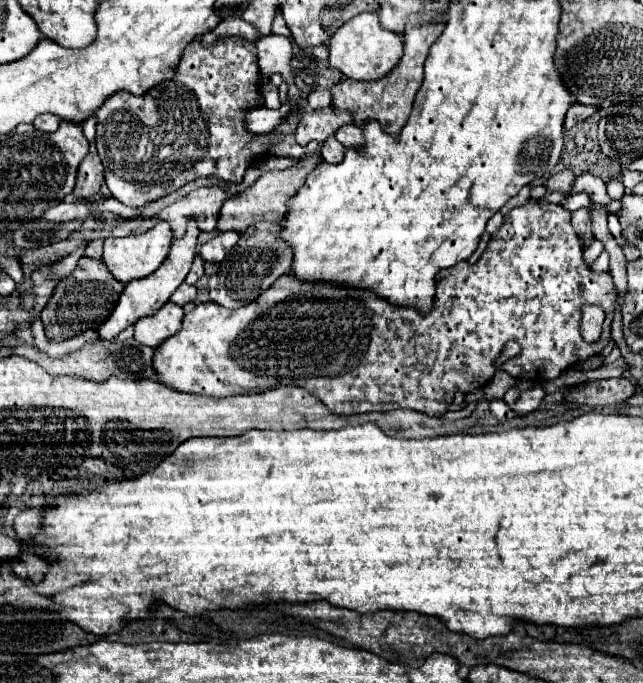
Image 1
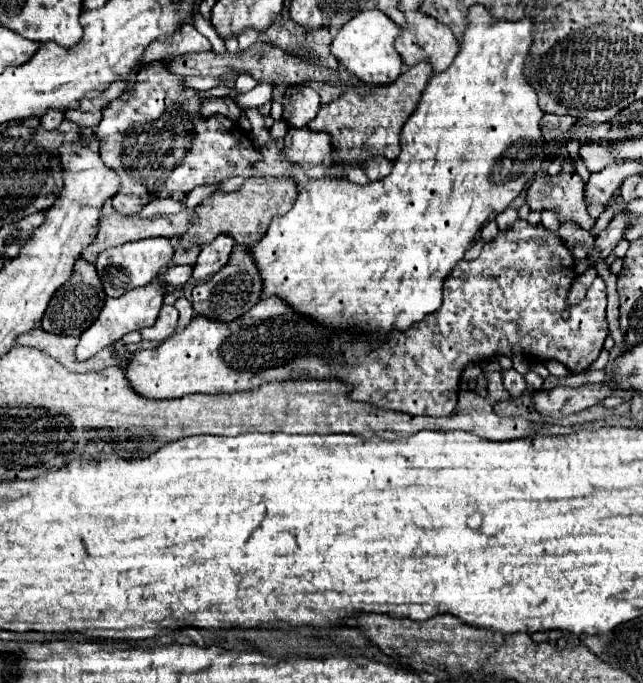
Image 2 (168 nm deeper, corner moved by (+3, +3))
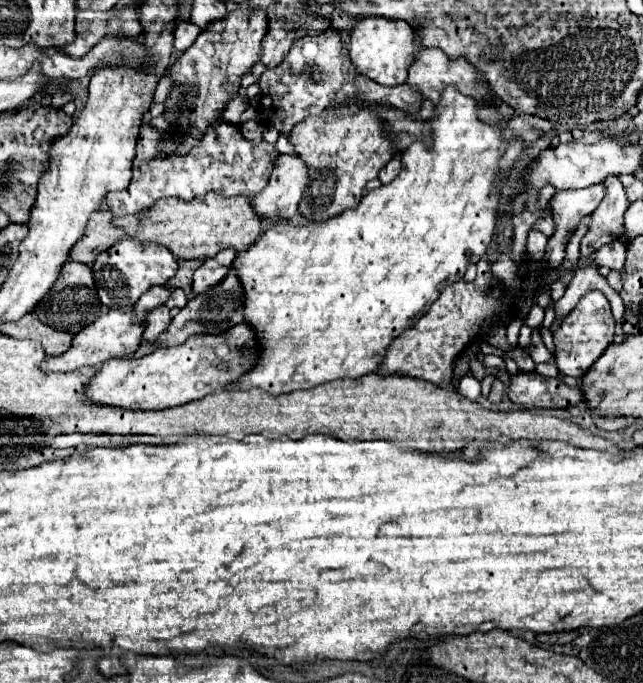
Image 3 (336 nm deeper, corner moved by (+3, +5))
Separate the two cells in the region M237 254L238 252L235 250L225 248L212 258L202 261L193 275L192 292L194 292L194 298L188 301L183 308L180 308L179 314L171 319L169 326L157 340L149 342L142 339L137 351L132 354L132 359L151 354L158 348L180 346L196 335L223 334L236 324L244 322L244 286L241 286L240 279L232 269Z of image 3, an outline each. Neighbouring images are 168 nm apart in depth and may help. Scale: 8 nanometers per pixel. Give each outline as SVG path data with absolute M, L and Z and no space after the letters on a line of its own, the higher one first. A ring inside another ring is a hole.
M225 248L212 258L206 258L202 261L193 275L192 292L194 292L194 295L203 294L209 288L221 284L221 281L232 269L237 254L238 252L235 250Z
M230 269L228 275L221 281L221 284L209 288L203 294L194 295L191 301L187 302L183 308L180 308L179 314L171 319L169 326L153 342L142 339L139 348L132 354L132 359L141 358L153 353L158 348L175 347L184 344L189 338L196 335L211 334L219 335L230 330L236 324L244 322L244 305L245 295L244 286L241 286L240 279L237 278L236 272Z

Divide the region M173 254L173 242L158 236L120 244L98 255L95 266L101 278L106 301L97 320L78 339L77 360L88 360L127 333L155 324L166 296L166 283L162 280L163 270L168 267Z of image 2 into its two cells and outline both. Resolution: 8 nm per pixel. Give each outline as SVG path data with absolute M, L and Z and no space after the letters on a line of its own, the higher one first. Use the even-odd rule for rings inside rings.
M163 236L128 242L104 250L98 255L95 266L106 297L117 298L131 289L152 283L168 267L173 254L173 242Z
M164 273L157 275L152 283L125 292L117 298L106 297L105 304L94 324L87 328L78 339L76 357L79 361L88 360L113 342L122 339L127 333L153 326L157 321L161 307L164 306L166 283L162 280Z

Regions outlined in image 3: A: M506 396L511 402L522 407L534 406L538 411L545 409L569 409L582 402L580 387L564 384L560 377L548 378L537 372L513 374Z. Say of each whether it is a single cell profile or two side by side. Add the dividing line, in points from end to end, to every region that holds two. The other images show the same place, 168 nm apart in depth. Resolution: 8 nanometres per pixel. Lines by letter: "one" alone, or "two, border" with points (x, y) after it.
A: one

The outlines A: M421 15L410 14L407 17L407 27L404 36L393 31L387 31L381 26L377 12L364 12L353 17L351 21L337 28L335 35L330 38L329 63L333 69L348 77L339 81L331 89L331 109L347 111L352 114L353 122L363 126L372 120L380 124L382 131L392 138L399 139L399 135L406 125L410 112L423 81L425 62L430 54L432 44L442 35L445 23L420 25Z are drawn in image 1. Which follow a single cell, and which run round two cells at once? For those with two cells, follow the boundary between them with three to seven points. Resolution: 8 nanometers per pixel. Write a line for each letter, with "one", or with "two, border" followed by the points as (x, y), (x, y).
A: two, border (403, 36), (401, 56), (390, 72), (377, 80), (348, 78)

